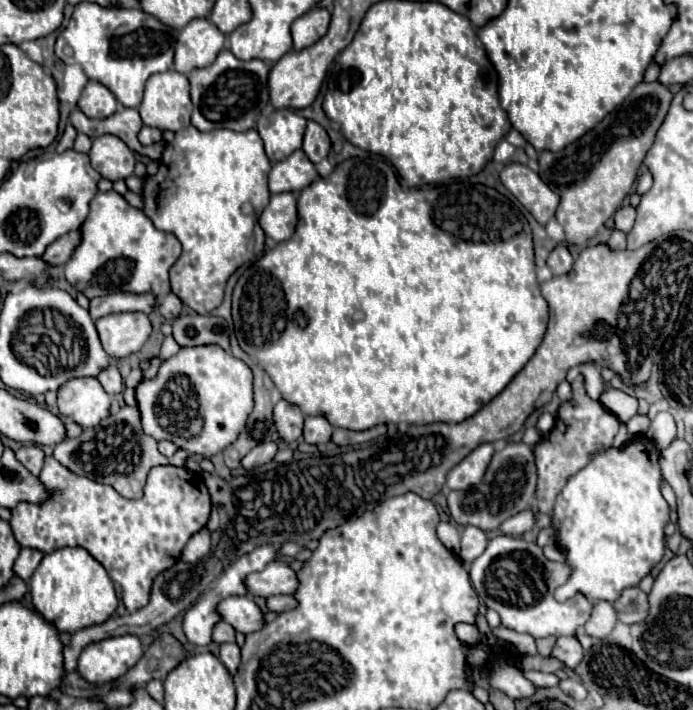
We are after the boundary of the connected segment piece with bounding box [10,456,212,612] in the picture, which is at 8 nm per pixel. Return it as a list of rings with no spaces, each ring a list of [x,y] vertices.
[[[52,456],[46,458],[40,480],[54,496],[42,506],[22,502],[12,510],[10,528],[14,538],[22,548],[36,548],[44,554],[60,548],[86,548],[122,588],[128,612],[136,612],[148,604],[154,578],[178,562],[184,544],[206,526],[212,510],[204,480],[188,468],[170,464],[154,466],[148,472],[140,500],[128,500],[116,494],[112,486],[72,474]]]

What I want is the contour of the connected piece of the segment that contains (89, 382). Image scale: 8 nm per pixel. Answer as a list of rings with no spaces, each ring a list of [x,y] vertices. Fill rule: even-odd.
[[[72,378],[58,388],[58,410],[82,428],[92,428],[110,414],[110,396],[96,378]]]

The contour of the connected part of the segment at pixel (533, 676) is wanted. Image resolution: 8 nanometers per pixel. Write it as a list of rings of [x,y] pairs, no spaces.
[[[524,671],[523,675],[528,678],[530,682],[534,682],[536,686],[556,686],[556,684],[558,684],[558,678],[556,678],[553,673]]]

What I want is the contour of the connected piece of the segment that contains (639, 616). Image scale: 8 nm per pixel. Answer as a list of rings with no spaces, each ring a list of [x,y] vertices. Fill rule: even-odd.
[[[638,586],[624,590],[624,594],[620,594],[614,604],[618,620],[624,624],[642,622],[648,616],[648,596]]]

